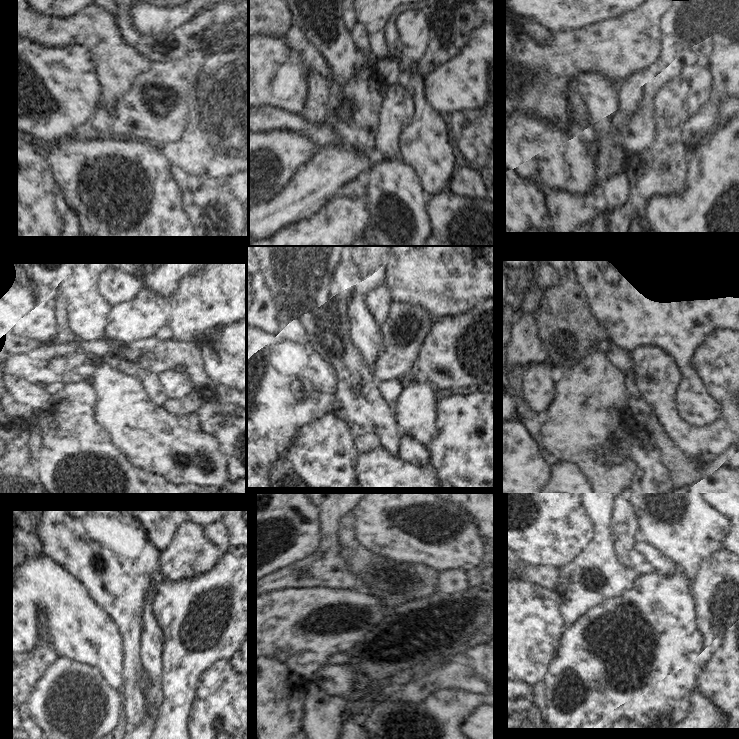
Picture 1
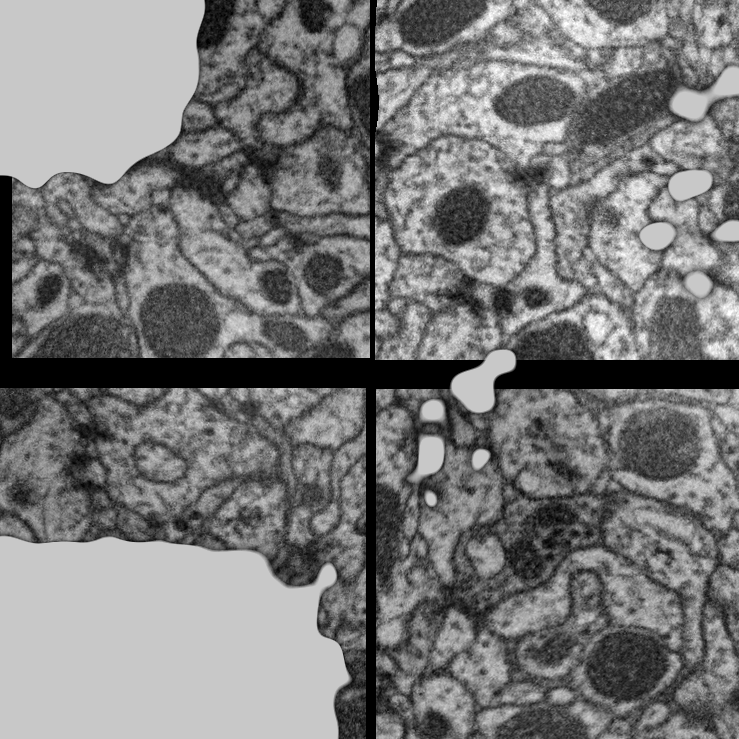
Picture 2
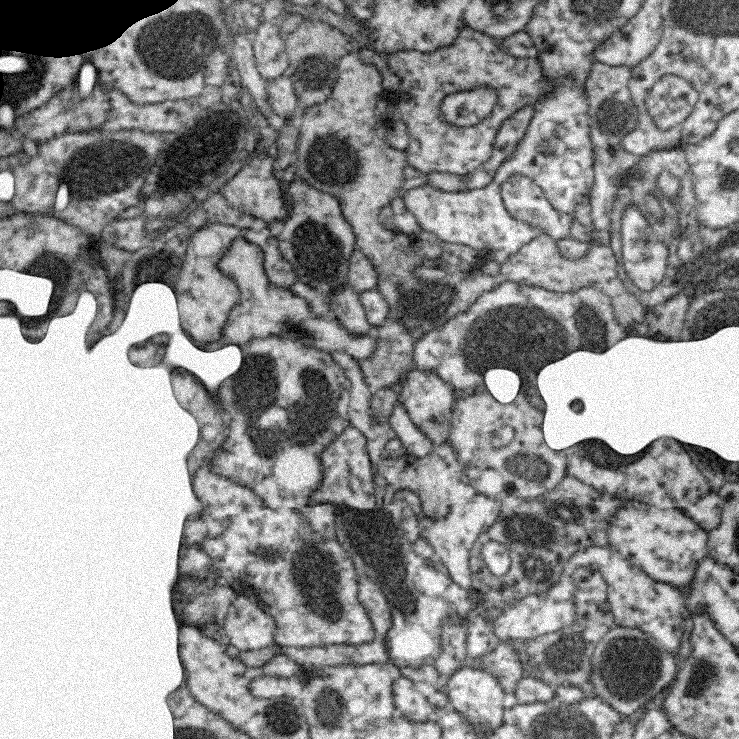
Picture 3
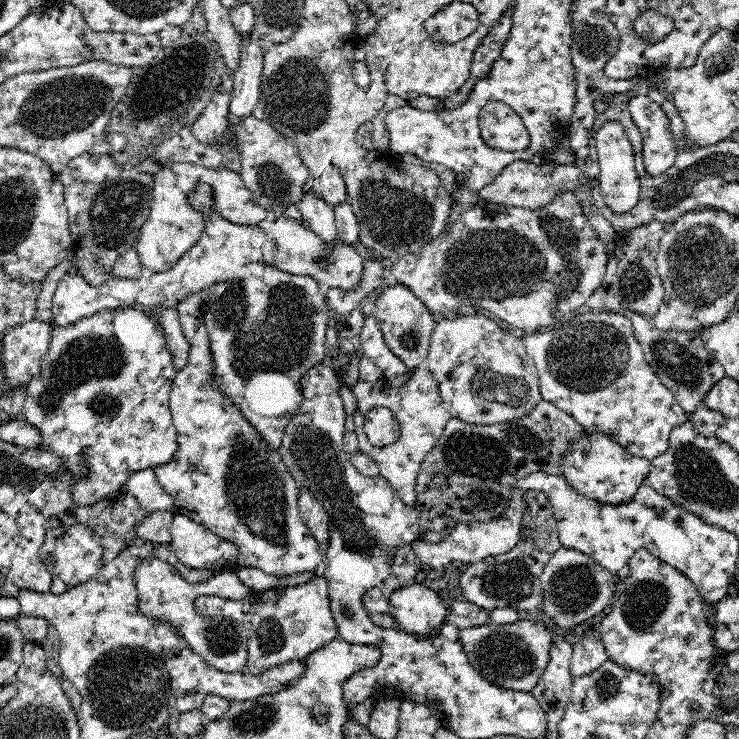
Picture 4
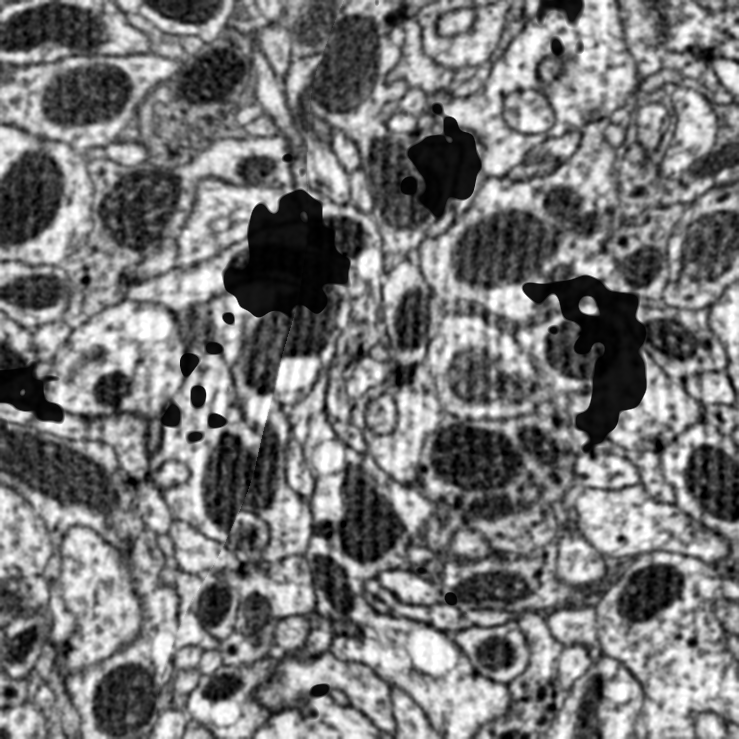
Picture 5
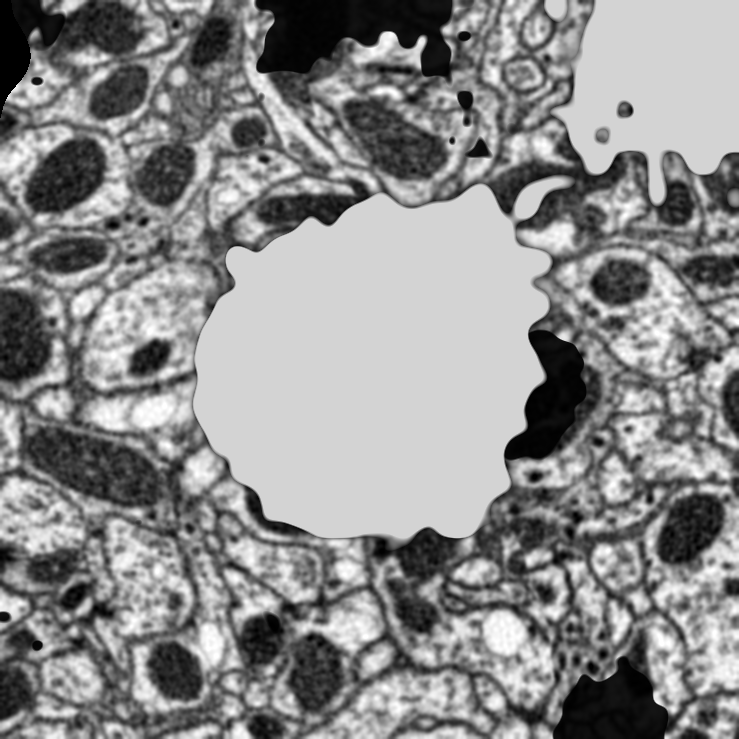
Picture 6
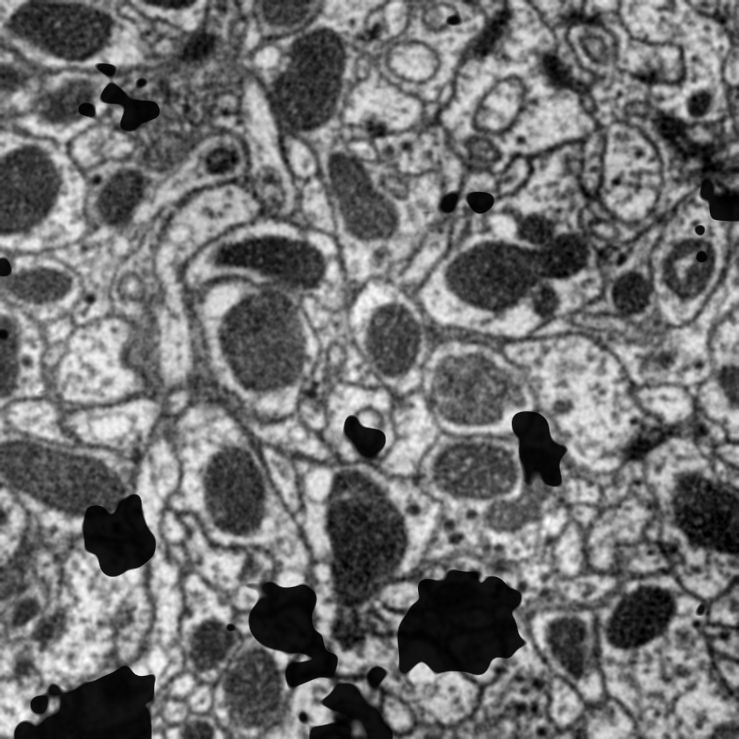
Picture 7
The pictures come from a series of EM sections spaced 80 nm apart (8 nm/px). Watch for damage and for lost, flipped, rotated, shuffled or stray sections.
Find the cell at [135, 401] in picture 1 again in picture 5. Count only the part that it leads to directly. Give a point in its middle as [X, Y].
[217, 605]

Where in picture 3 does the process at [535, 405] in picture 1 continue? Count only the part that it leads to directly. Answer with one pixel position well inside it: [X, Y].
[282, 91]

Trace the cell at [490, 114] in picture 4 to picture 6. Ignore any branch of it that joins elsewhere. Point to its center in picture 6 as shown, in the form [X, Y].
[525, 74]

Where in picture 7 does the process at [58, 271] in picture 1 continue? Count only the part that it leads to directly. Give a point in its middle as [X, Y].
[93, 373]

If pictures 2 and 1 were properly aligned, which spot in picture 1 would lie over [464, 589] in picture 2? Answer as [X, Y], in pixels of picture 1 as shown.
[397, 63]

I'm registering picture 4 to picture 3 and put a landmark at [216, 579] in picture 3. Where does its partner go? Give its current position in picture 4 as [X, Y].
[161, 498]

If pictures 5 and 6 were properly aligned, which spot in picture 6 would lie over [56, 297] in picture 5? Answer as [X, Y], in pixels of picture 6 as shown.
[88, 259]

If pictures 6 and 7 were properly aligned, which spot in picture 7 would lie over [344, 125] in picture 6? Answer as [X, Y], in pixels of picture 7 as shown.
[327, 183]

